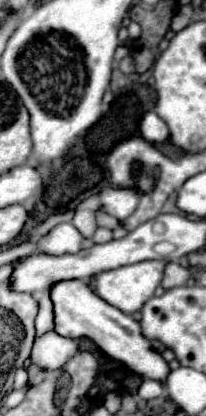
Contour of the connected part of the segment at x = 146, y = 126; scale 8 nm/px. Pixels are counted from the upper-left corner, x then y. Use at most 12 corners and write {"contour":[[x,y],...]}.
{"contour":[[153,110],[141,120],[141,136],[151,144],[169,138],[169,128]]}

